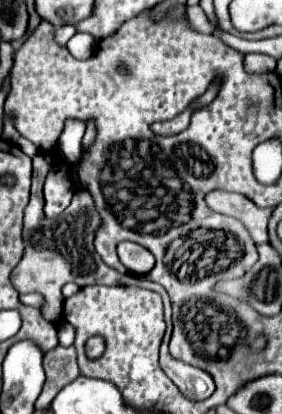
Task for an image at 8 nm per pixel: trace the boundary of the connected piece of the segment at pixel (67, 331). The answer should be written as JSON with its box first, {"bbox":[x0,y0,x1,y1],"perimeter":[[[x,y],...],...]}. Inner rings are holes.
{"bbox":[59,323,75,347],"perimeter":[[[59,323],[59,345],[71,347],[75,339],[75,329],[69,323]]]}

